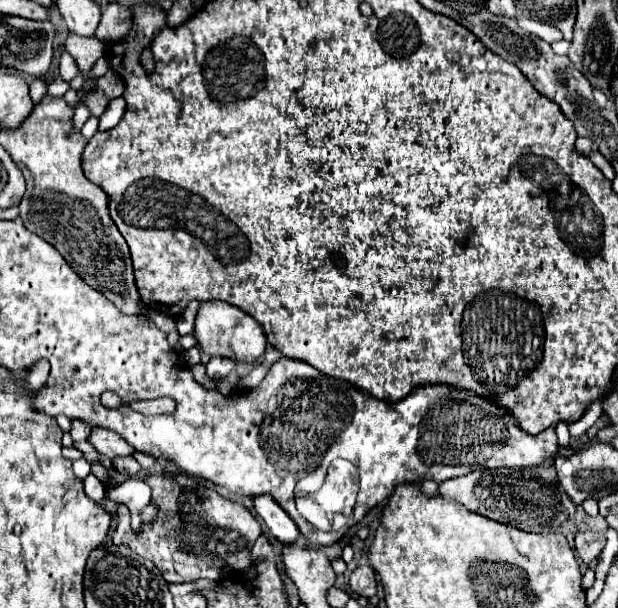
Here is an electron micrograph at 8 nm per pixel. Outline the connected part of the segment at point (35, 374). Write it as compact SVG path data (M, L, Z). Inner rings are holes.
M38 362L30 372L28 372L28 384L40 384L40 386L44 386L44 382L46 382L46 378L48 378L48 372L50 372L50 366L48 366L48 362Z

